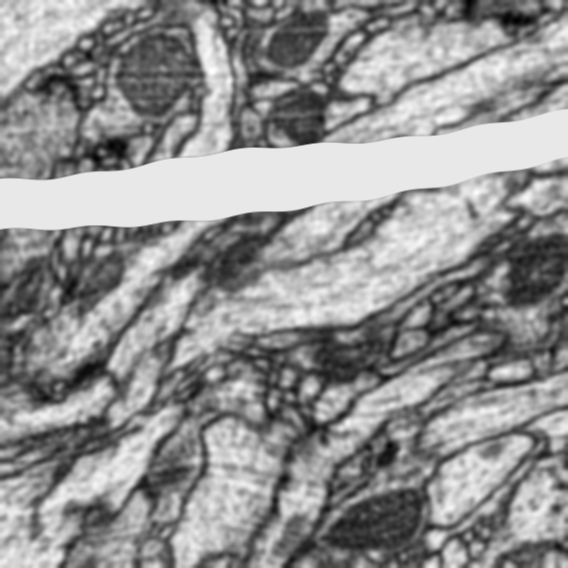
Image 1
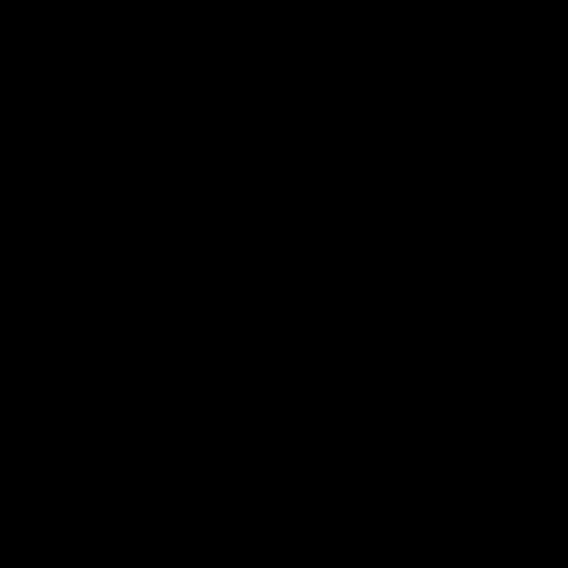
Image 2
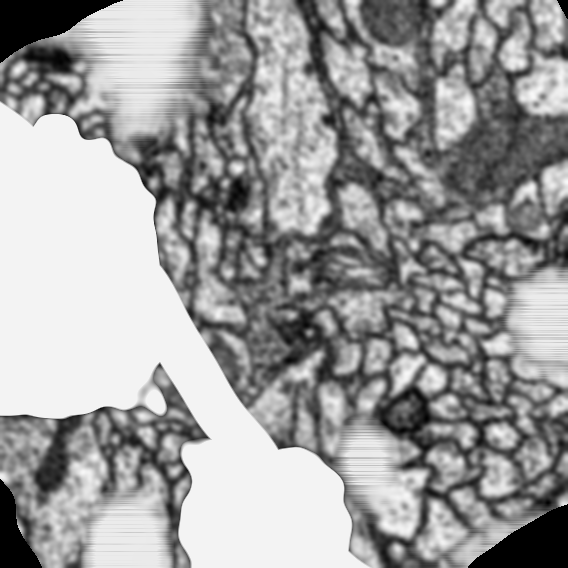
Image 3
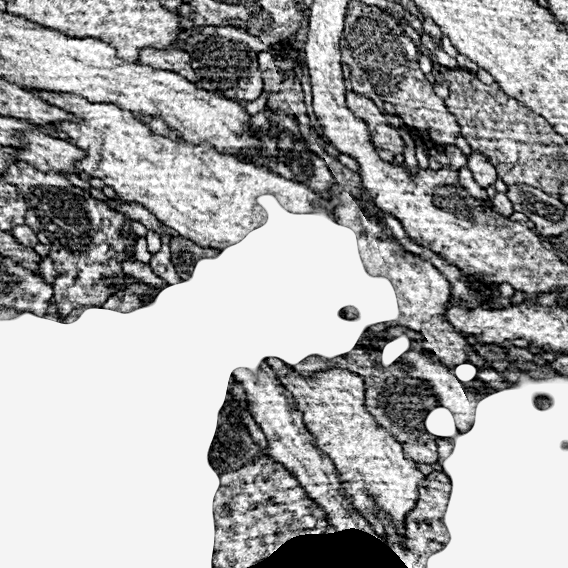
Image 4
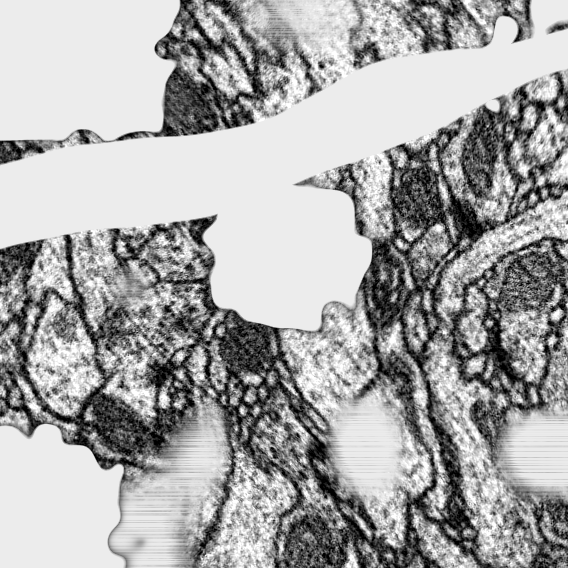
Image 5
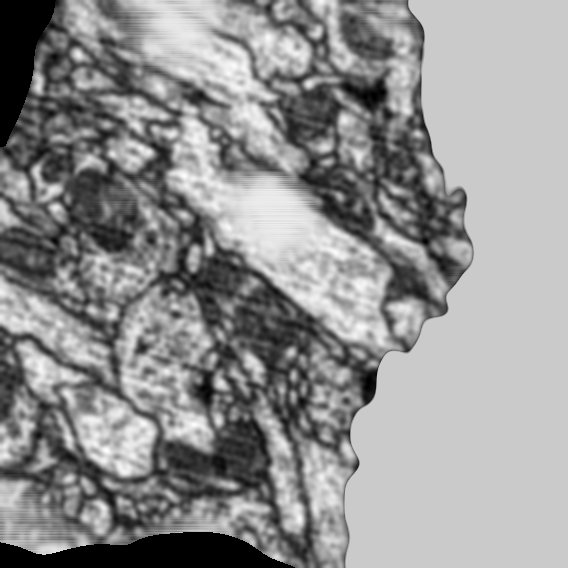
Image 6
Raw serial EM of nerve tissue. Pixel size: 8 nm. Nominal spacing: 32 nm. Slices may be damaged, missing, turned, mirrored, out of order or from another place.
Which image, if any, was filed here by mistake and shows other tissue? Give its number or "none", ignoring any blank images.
3

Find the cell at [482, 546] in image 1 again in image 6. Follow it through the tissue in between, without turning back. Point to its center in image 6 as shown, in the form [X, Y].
[71, 506]

